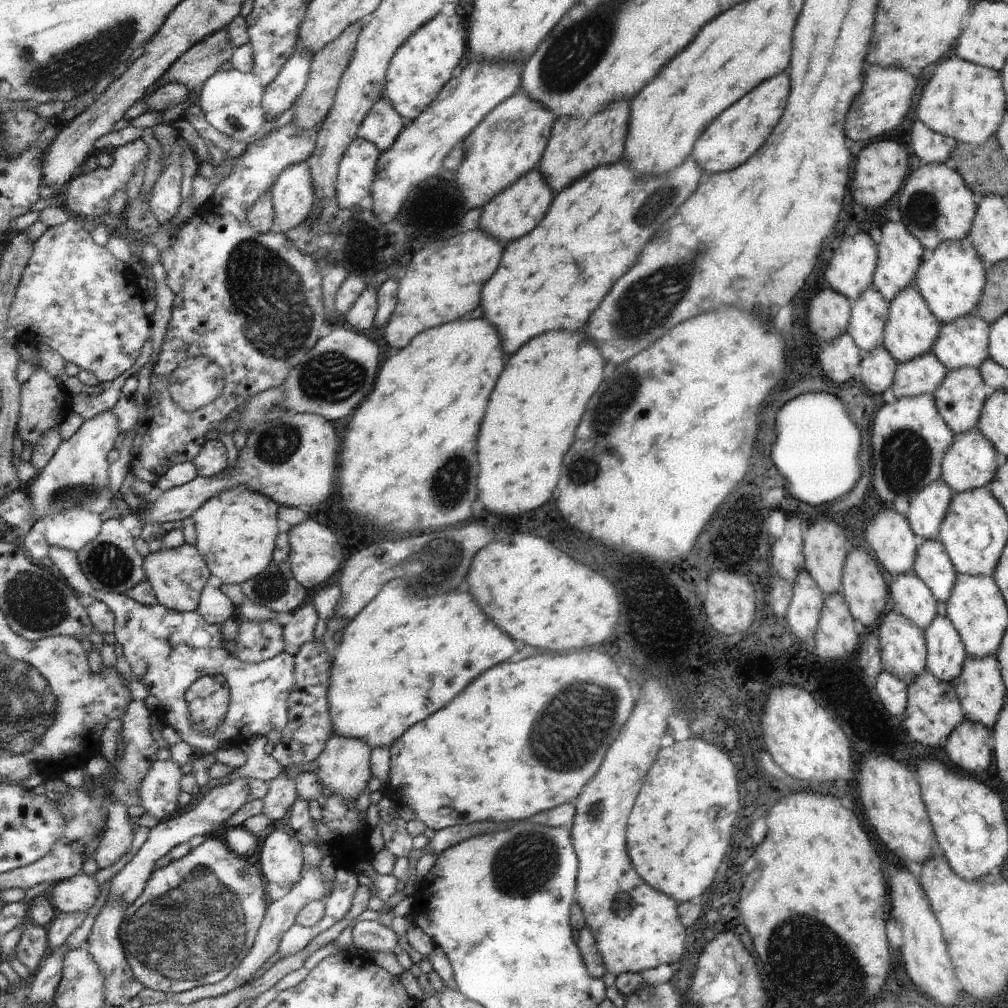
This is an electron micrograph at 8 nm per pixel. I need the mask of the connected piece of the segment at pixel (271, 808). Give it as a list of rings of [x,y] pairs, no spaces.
[[[287,774],[280,775],[271,781],[268,796],[263,799],[263,814],[270,820],[281,820],[287,817],[287,812],[300,798],[296,786],[297,778],[289,778]]]

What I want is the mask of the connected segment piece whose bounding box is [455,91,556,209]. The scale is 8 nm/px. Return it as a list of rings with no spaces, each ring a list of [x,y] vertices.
[[[523,91],[495,107],[462,143],[465,156],[455,180],[461,186],[467,208],[483,209],[495,196],[535,170],[551,140],[555,123],[555,114]]]

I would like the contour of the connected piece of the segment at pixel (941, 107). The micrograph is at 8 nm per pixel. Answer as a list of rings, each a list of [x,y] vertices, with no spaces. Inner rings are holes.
[[[956,55],[949,58],[941,58],[941,60],[937,60],[933,64],[931,76],[925,82],[925,88],[919,94],[919,98],[915,98],[915,104],[917,104],[915,116],[929,130],[973,146],[981,146],[989,136],[994,136],[1006,110],[1004,90],[999,71],[971,64],[971,62],[967,62]]]

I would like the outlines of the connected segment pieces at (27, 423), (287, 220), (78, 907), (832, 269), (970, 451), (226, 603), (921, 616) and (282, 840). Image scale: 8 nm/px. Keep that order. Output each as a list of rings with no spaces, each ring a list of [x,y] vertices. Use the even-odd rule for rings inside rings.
[[[39,368],[28,382],[22,384],[20,397],[20,418],[17,435],[21,440],[33,447],[45,435],[47,430],[59,428],[69,411],[69,394],[58,384],[55,377]]]
[[[307,160],[287,167],[271,192],[279,233],[289,232],[307,221],[315,204],[315,187]]]
[[[79,874],[51,886],[45,892],[51,903],[61,913],[88,912],[101,896],[101,887],[94,875]]]
[[[863,232],[843,234],[825,270],[825,282],[831,290],[851,302],[871,285],[871,276],[877,262],[875,243]]]
[[[978,429],[959,432],[959,434],[953,434],[953,442],[941,460],[940,480],[945,482],[953,493],[969,492],[973,488],[987,486],[989,480],[993,478],[995,470],[999,468],[999,464],[1003,464],[1003,460],[1005,457],[991,446],[991,442]]]
[[[209,582],[203,590],[198,612],[211,625],[222,625],[229,619],[238,619],[238,607],[214,582]]]
[[[912,574],[886,575],[886,587],[889,598],[893,602],[892,611],[911,620],[923,631],[933,620],[935,602],[931,591]]]
[[[289,830],[271,832],[260,854],[261,869],[267,880],[281,887],[293,887],[303,879],[303,868],[307,864],[304,847]]]

